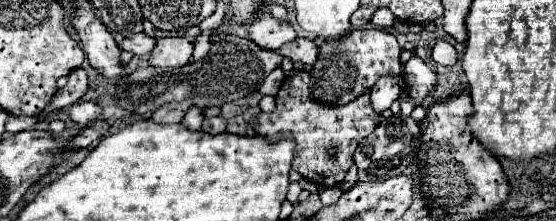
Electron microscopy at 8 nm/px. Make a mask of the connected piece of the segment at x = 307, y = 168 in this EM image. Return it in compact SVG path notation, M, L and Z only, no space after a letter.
M296 71L292 77L286 77L278 95L276 95L276 109L272 113L258 113L258 121L254 125L254 131L258 135L268 137L268 141L280 141L286 137L296 139L296 153L294 153L294 163L292 169L296 169L302 177L314 181L318 187L334 187L342 183L346 171L354 165L354 151L366 135L370 135L382 119L382 113L372 111L370 97L368 93L356 97L352 103L346 105L330 105L330 103L320 103L318 99L312 99L312 75L308 71Z

